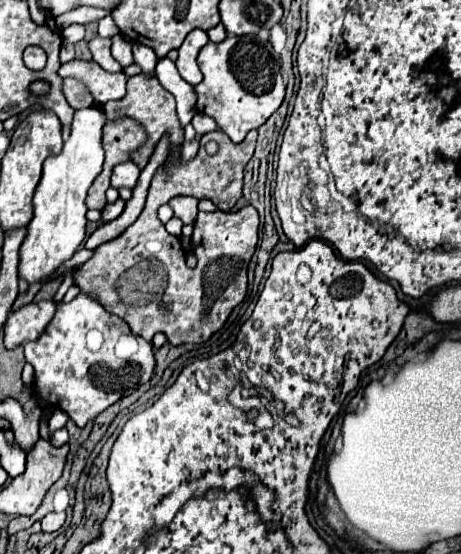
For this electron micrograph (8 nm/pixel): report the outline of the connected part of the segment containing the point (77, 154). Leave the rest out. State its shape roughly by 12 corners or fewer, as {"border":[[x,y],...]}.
{"border":[[100,107],[74,113],[44,161],[20,277],[52,275],[86,237],[86,193],[102,171]]}

